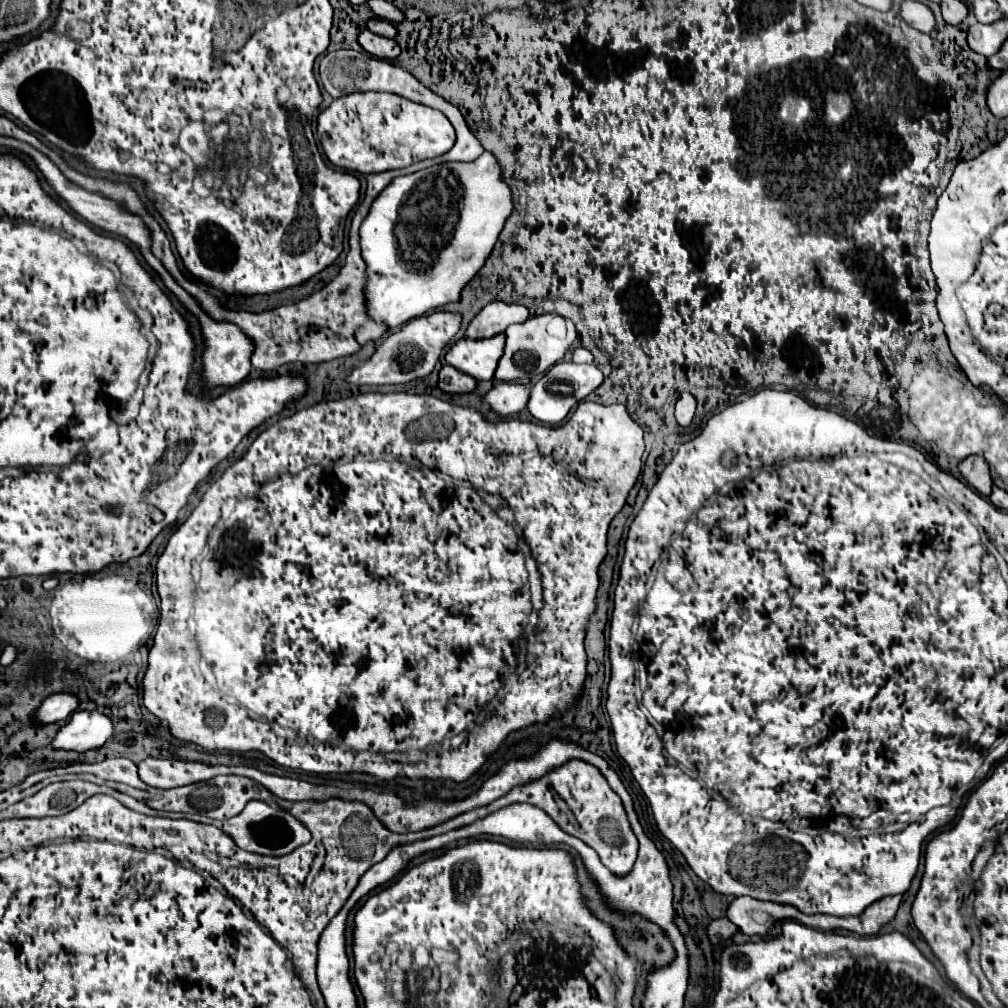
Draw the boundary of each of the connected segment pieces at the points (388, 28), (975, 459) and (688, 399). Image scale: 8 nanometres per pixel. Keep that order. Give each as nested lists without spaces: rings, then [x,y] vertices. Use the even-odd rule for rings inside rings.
[[[372,18],[368,22],[368,30],[376,32],[376,34],[382,34],[382,36],[388,36],[388,38],[396,38],[398,36],[398,28],[386,20],[380,20],[380,18]]]
[[[970,456],[966,460],[962,460],[958,464],[958,470],[962,474],[962,478],[982,496],[990,496],[990,488],[992,488],[992,480],[990,480],[990,472],[988,472],[988,464],[982,456]]]
[[[682,392],[680,400],[676,402],[676,420],[678,424],[686,428],[690,426],[696,412],[696,398],[690,392]]]

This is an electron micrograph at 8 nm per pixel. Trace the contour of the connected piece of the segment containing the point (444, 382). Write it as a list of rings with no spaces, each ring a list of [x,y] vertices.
[[[444,366],[440,370],[440,380],[438,380],[438,386],[444,390],[444,392],[450,392],[450,394],[466,394],[466,392],[472,392],[476,388],[476,380],[452,366]]]

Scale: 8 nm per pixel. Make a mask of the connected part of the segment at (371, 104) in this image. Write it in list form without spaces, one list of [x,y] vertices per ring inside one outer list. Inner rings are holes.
[[[358,92],[358,94],[342,96],[334,100],[326,110],[320,112],[316,128],[318,128],[318,138],[326,158],[342,170],[360,172],[360,174],[406,168],[424,158],[436,158],[448,152],[456,142],[454,126],[442,112],[390,92]]]

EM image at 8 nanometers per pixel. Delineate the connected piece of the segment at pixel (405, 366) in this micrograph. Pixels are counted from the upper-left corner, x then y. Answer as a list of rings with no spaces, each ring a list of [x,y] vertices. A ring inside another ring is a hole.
[[[442,310],[406,322],[404,326],[400,326],[394,334],[390,334],[376,348],[376,352],[372,354],[370,360],[366,360],[362,366],[352,370],[352,374],[348,376],[348,382],[356,384],[356,386],[364,386],[364,384],[406,384],[410,380],[428,376],[434,370],[444,346],[460,330],[460,324],[462,324],[462,314],[442,312]]]

